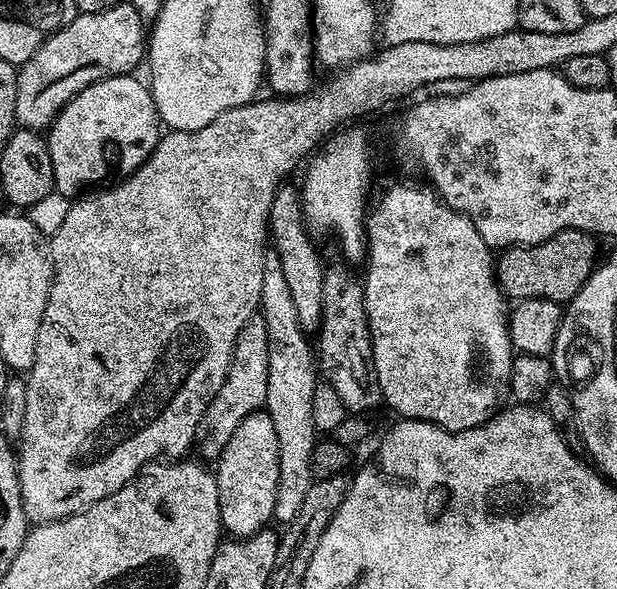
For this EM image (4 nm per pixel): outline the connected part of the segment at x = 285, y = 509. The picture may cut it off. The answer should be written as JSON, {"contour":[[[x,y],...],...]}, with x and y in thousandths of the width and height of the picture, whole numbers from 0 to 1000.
{"contour":[[[441,421],[434,423],[429,448],[425,452],[420,530],[434,570],[436,640],[428,691],[447,727],[451,757],[449,852],[444,856],[442,879],[447,888],[452,885],[454,890],[467,890],[494,852],[496,834],[509,815],[504,791],[514,735],[507,723],[506,689],[507,662],[517,650],[517,638],[506,582],[502,587],[496,562],[485,550],[454,440]]]}

